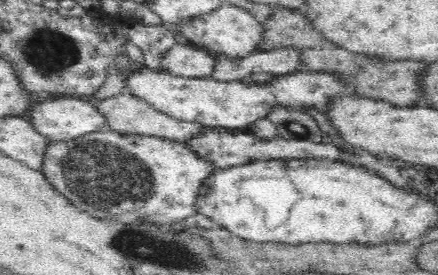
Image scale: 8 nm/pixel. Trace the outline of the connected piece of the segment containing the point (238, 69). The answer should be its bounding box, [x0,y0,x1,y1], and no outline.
[208,49,298,82]

